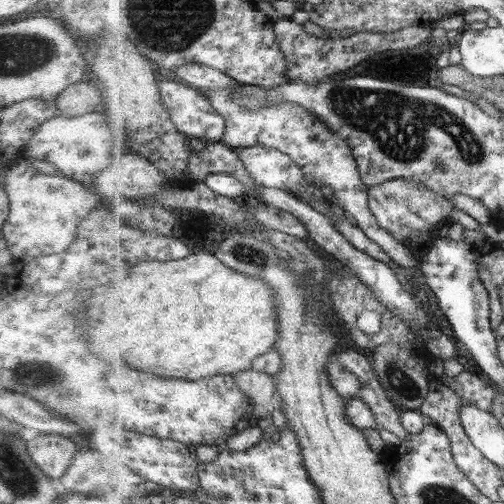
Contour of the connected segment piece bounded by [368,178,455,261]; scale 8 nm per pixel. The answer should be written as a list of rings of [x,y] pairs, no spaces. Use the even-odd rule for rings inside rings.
[[[399,178],[370,186],[368,192],[369,206],[381,228],[387,229],[399,242],[411,248],[419,261],[433,248],[437,239],[435,229],[440,224],[449,226],[452,223],[449,216],[455,204],[451,199],[433,192],[422,182]]]

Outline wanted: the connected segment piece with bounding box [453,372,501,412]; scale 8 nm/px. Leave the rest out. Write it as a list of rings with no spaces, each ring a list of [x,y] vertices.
[[[463,372],[453,381],[453,385],[463,398],[463,402],[475,404],[487,412],[492,412],[495,395],[501,392],[500,389],[495,392],[493,383],[479,378],[475,372]]]

